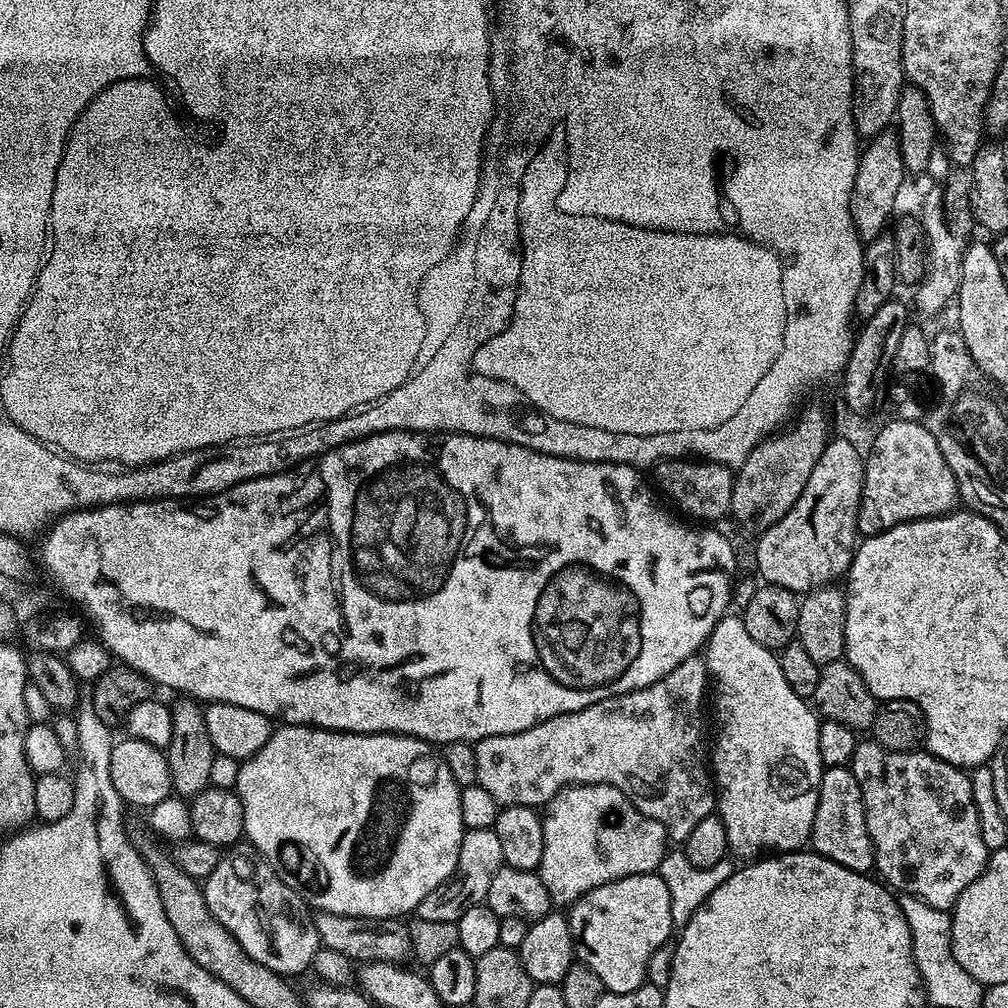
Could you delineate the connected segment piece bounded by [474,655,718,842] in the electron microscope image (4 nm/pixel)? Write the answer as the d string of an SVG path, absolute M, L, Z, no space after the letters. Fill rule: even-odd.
M694 655L686 658L674 670L670 670L670 674L666 674L658 682L654 682L645 688L639 688L633 692L624 692L620 696L607 696L605 700L599 700L598 703L586 706L577 712L563 712L549 720L541 720L533 728L527 728L521 732L482 738L475 741L474 744L474 758L478 765L476 783L482 786L482 790L487 790L501 806L510 804L544 806L560 793L561 788L570 788L574 784L609 784L618 790L622 790L622 794L626 794L632 805L642 814L662 822L662 826L668 831L669 841L682 842L686 838L690 838L690 830L694 830L694 826L698 826L698 822L702 822L702 818L713 815L718 804L718 793L714 787L714 777L710 771L709 761L706 759L706 748L704 752L704 716L700 713L704 708L704 691L707 688L709 691L708 666L699 655Z

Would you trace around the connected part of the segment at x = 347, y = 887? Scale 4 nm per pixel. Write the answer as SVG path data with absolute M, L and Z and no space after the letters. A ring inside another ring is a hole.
M284 724L273 731L262 750L241 763L234 791L242 802L244 836L253 844L249 845L272 865L282 882L293 888L305 904L321 912L390 920L415 913L422 898L426 898L430 890L445 884L452 877L452 871L458 862L458 850L462 846L466 831L462 822L460 789L460 785L454 782L454 774L450 774L450 766L446 766L443 755L427 740L386 732L337 732L331 728L306 724Z

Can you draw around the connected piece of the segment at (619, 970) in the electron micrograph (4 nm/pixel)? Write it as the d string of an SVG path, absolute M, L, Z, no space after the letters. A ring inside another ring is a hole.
M650 872L641 876L627 876L590 890L570 905L566 915L575 959L594 970L607 991L618 994L638 990L646 983L650 954L654 954L658 946L669 943L671 936L668 935L671 932L673 935L674 932L670 914L670 893L662 878Z

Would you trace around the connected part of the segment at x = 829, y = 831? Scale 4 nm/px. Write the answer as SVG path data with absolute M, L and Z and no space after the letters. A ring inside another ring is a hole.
M851 767L825 768L820 779L818 810L814 810L810 844L818 855L838 862L838 866L846 866L846 870L865 874L873 871L876 855L870 830L866 830L862 786L858 786L858 778L854 778Z

